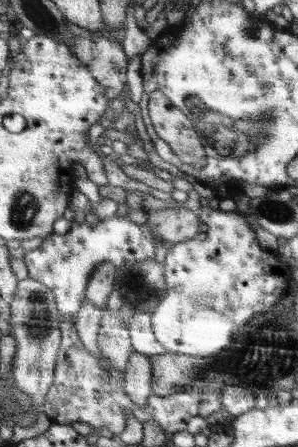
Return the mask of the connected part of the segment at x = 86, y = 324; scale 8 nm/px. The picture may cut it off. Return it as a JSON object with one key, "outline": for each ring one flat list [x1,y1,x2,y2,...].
{"outline":[[87,299,76,313,75,326,79,331,80,340,94,356,103,356,98,346,100,321,103,319,102,309,91,305]]}

